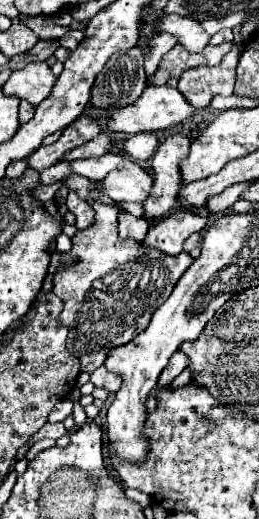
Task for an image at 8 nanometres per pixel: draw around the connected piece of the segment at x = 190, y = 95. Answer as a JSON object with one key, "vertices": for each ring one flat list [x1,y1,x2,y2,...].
{"vertices":[[233,46,218,66,201,66,193,70,185,70,179,76,179,92,185,96,185,100,201,110,207,108,213,100,213,96,231,96,234,94,235,68,239,62,241,48]]}

